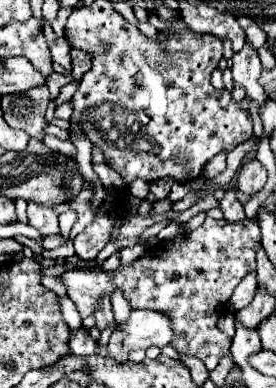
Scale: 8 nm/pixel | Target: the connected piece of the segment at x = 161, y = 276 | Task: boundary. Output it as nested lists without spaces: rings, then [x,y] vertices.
[[[206,218],[204,224],[198,226],[194,232],[190,232],[190,234],[184,232],[184,234],[176,236],[174,242],[168,240],[168,242],[160,242],[160,244],[148,248],[144,256],[140,256],[138,260],[134,260],[128,266],[120,266],[112,272],[70,268],[62,274],[62,282],[66,284],[68,298],[76,304],[82,318],[92,316],[94,308],[98,306],[98,300],[104,294],[112,296],[116,290],[124,292],[124,296],[132,308],[148,308],[148,310],[168,312],[172,318],[172,330],[174,330],[170,344],[178,352],[186,352],[186,354],[200,358],[206,364],[206,368],[212,370],[218,364],[218,360],[222,356],[226,356],[230,350],[230,338],[216,328],[216,320],[220,318],[220,314],[226,312],[228,300],[230,300],[234,288],[240,284],[240,280],[256,268],[258,244],[260,244],[260,228],[258,228],[256,220],[244,220],[244,222],[230,224],[228,220]]]

